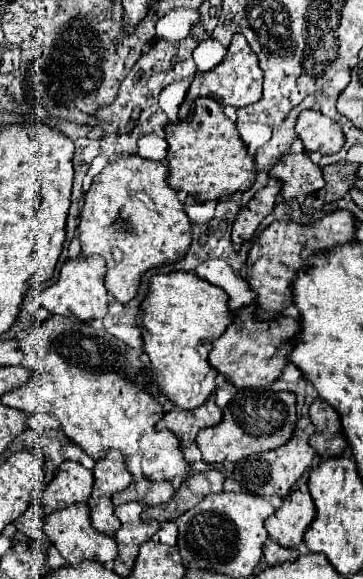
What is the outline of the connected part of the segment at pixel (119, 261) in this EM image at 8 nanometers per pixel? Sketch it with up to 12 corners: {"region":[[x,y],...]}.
{"region":[[165,165],[95,175],[77,227],[119,303],[183,259],[191,221]]}

